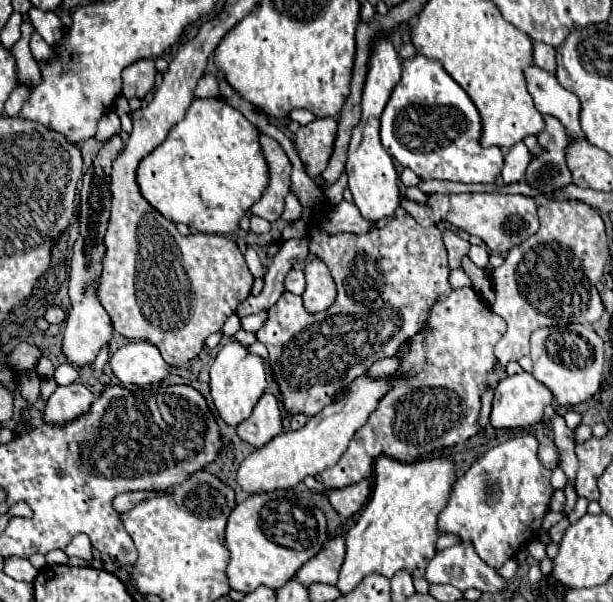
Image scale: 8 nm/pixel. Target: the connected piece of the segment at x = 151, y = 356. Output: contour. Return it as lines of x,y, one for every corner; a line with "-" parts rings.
146,340
118,348
110,358
110,368
126,388
158,384
170,374
160,350

